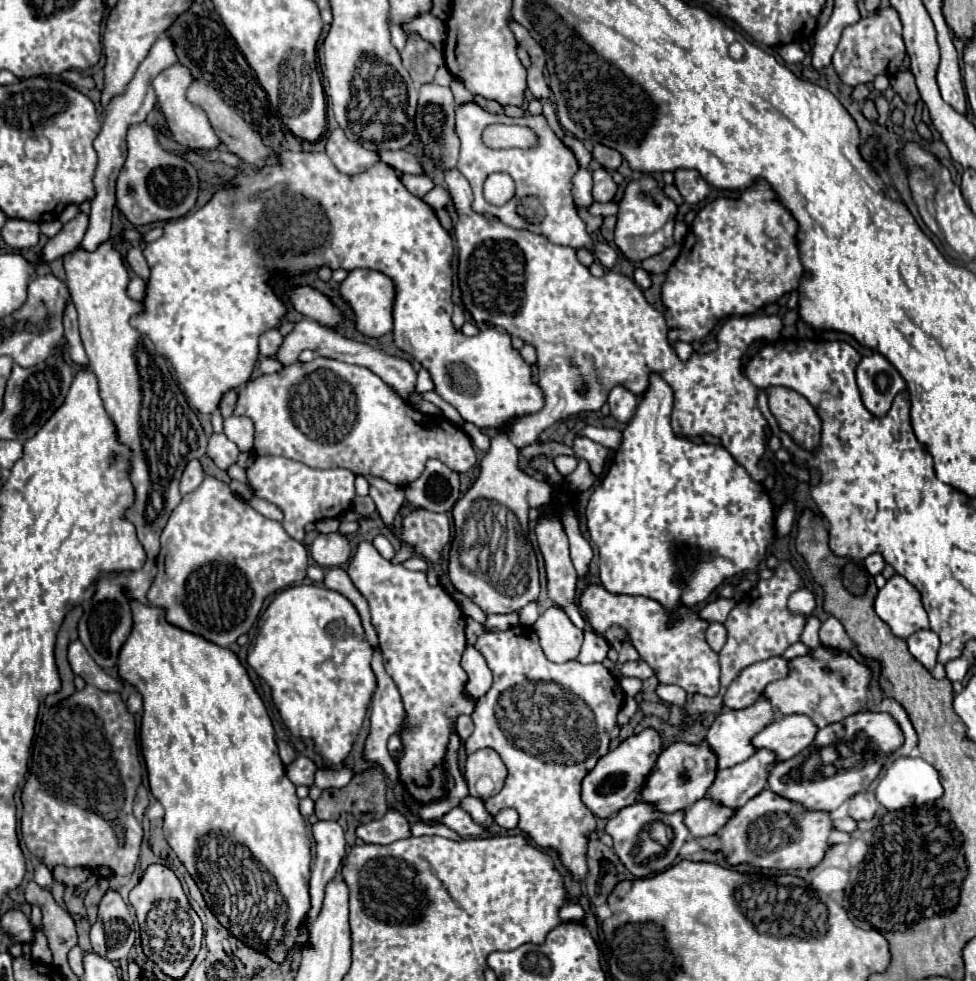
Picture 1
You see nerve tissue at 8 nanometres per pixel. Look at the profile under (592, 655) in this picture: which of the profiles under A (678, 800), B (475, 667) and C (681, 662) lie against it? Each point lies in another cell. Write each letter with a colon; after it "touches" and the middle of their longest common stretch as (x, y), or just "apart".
A: apart
B: apart
C: touches (599, 634)

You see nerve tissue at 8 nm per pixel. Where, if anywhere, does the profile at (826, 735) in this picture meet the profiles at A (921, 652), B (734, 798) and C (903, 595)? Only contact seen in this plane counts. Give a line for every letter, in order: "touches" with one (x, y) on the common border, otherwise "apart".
A: apart
B: touches (769, 774)
C: apart

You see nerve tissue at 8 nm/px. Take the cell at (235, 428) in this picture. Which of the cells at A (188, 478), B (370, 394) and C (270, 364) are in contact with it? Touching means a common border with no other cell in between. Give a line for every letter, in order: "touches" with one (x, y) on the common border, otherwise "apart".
A: apart
B: touches (253, 427)
C: apart

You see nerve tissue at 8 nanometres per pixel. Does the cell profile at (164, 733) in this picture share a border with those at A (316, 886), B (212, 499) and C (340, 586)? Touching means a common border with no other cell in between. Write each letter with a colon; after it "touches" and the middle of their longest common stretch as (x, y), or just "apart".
A: touches (309, 899)
B: touches (184, 629)
C: apart

